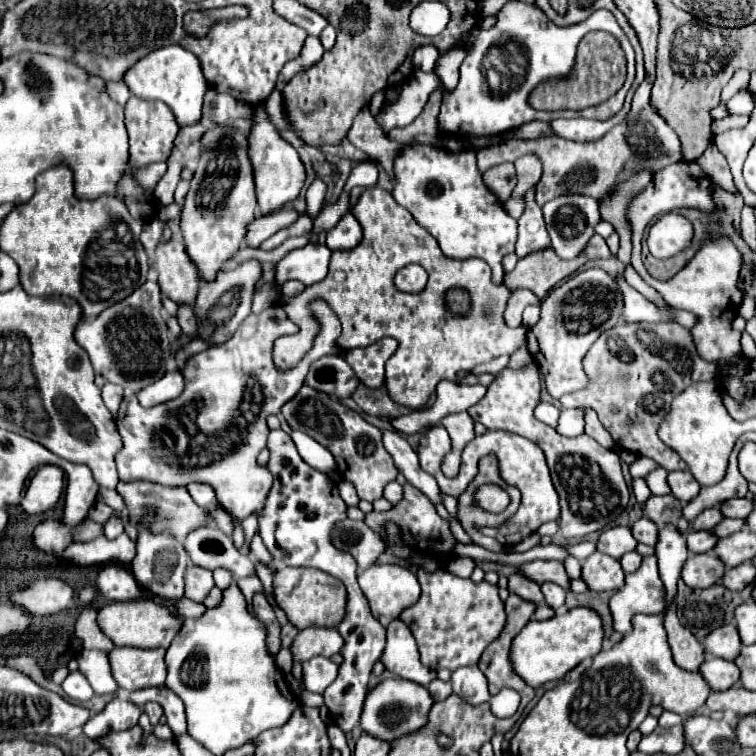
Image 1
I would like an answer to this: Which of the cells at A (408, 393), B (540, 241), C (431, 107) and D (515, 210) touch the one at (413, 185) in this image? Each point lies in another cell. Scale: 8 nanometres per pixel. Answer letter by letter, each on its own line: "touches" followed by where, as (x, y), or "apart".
A: touches (438, 244)
B: touches (517, 235)
C: touches (423, 144)
D: touches (507, 212)

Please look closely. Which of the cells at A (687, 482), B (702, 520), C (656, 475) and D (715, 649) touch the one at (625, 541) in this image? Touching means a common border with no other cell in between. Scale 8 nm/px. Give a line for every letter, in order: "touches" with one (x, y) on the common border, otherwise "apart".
A: apart
B: apart
C: apart
D: apart

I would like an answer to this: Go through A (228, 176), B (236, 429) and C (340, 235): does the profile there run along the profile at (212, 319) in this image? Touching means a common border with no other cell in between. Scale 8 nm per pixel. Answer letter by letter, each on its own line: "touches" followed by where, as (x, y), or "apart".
A: touches (215, 277)
B: touches (234, 332)
C: apart

